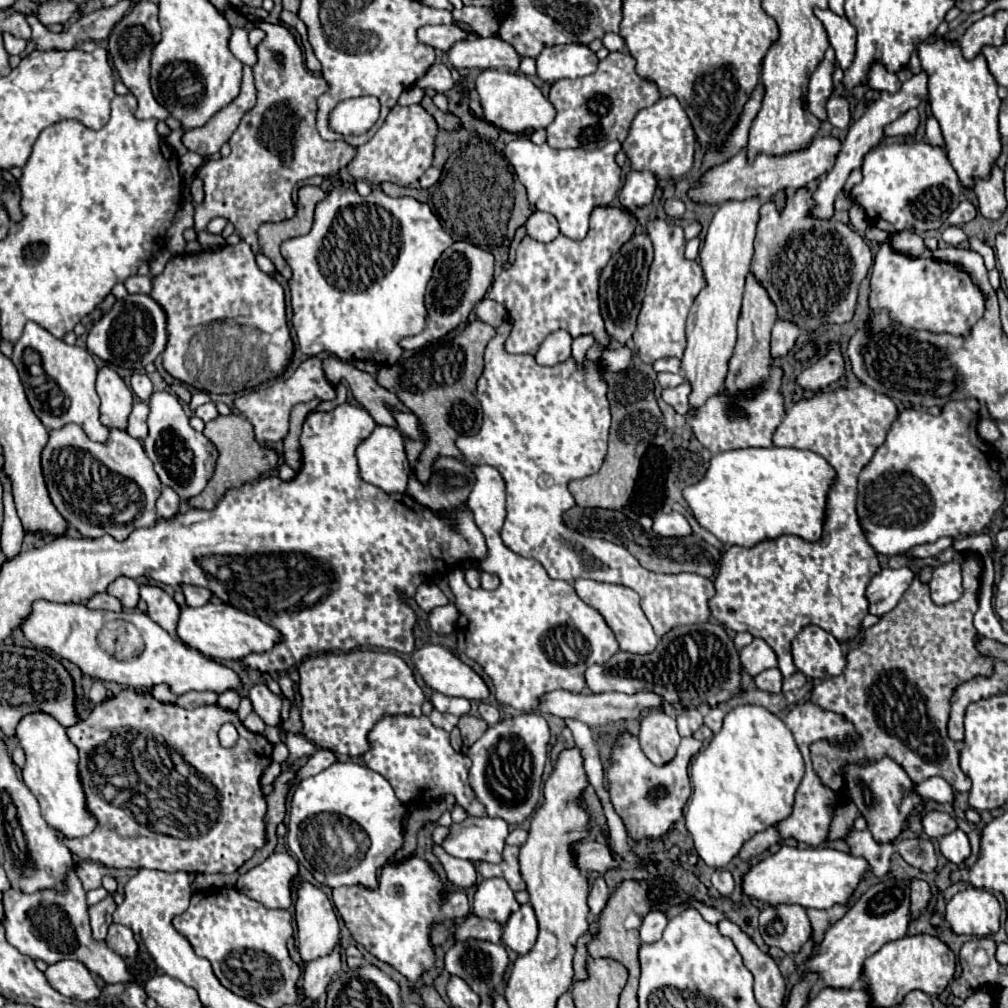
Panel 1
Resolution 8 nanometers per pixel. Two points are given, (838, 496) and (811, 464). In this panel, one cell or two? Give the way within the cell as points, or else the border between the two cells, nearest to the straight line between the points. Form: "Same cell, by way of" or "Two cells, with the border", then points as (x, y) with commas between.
Two cells, with the border (825, 521), (827, 521), (827, 497), (829, 496), (829, 491), (837, 482), (837, 472), (821, 455), (817, 455), (817, 453), (809, 450), (789, 448)

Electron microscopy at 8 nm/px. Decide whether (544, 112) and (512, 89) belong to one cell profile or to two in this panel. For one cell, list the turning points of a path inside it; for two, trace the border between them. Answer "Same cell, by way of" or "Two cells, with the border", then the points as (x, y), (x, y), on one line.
Same cell, by way of (525, 102)

